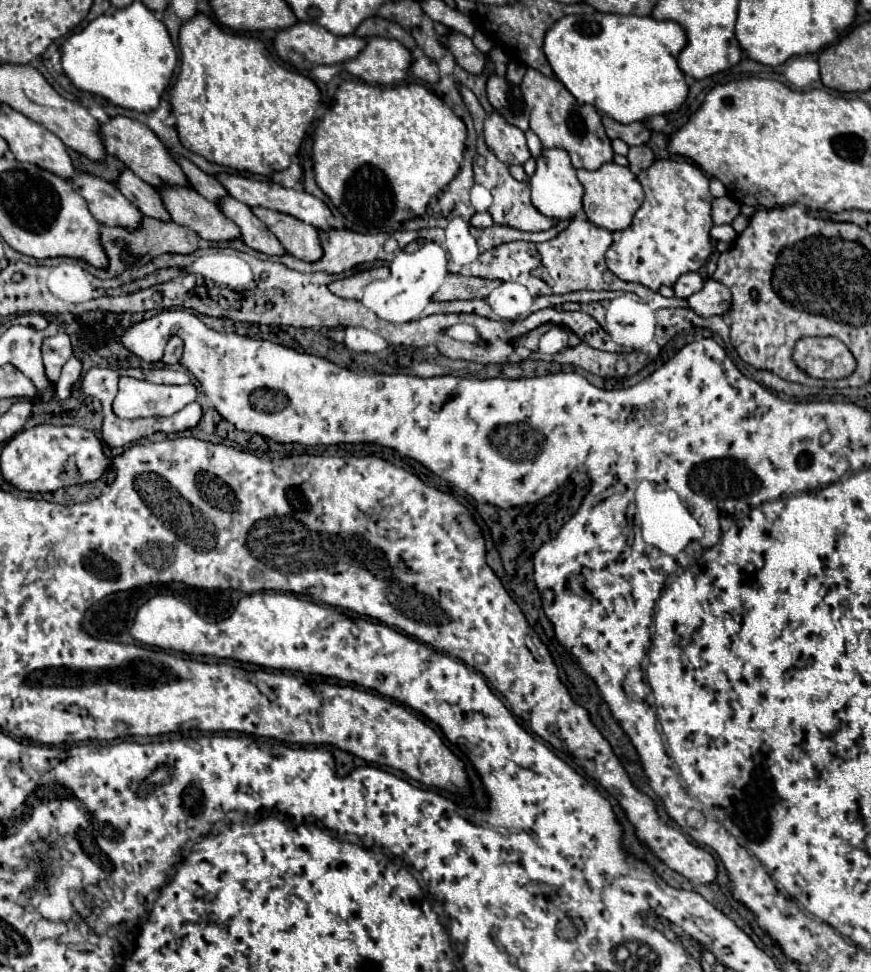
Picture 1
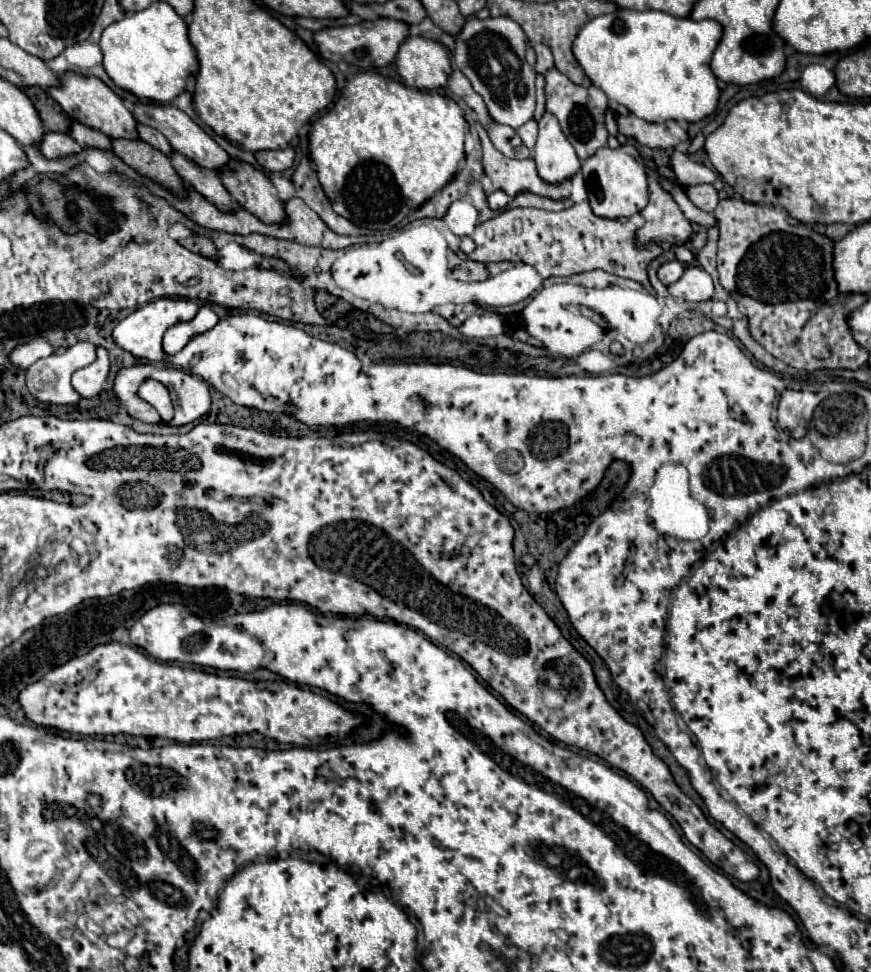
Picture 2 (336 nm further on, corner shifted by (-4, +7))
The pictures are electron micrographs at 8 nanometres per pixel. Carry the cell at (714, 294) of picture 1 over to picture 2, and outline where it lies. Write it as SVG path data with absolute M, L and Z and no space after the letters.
M685 265L681 279L667 285L667 291L685 301L707 301L713 297L713 281L699 265Z

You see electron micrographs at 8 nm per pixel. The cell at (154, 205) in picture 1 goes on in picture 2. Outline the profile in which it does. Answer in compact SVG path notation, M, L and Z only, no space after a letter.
M71 121L69 137L73 137L81 147L97 147L97 149L111 149L109 137L97 129L81 125L79 121Z

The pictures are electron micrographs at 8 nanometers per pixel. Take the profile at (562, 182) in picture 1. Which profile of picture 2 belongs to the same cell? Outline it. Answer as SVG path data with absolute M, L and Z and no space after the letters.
M543 113L543 117L539 119L535 163L541 179L549 183L561 183L577 173L577 169L581 169L581 161L575 155L573 145L563 135L553 113Z

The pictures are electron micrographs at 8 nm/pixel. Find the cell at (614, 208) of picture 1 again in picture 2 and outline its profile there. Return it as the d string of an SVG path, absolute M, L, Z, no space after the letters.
M601 147L595 155L583 161L581 173L585 177L585 187L589 193L589 203L595 215L607 219L631 217L645 209L649 193L647 193L647 173L643 161L637 161L633 155L623 149Z

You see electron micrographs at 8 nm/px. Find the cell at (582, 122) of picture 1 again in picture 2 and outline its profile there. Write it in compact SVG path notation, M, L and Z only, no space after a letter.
M551 69L545 73L545 95L547 95L547 111L553 113L559 123L561 129L565 133L565 137L569 139L569 143L575 147L577 155L581 161L585 161L587 157L591 157L597 149L607 145L607 129L605 129L605 111L607 111L607 95L597 89L595 85L591 87L579 87L573 81L569 81L563 73L559 73L557 69Z

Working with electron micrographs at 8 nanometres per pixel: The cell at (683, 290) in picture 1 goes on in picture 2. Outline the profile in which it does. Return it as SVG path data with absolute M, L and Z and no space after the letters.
M667 261L667 263L663 263L661 267L659 267L659 271L657 271L657 277L659 277L659 281L663 283L663 285L669 285L669 283L675 283L681 275L683 275L683 263L681 261Z

